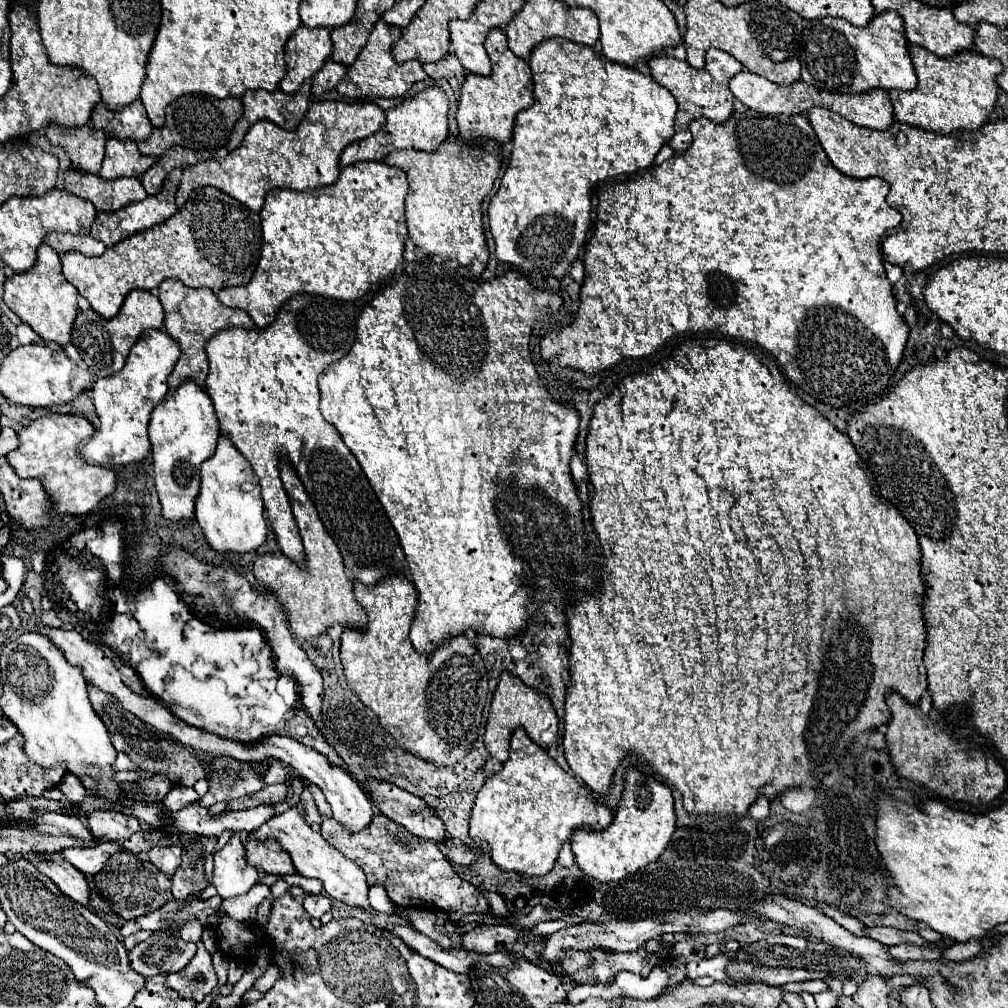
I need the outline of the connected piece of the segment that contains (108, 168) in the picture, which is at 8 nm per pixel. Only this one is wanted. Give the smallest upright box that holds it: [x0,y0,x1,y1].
[100,139,158,181]

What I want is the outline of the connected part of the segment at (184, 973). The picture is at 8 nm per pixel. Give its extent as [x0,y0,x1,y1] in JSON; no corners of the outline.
[166,941,216,997]

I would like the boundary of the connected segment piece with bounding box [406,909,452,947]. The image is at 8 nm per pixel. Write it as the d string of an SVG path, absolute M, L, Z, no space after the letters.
M406 909L406 915L410 919L410 923L418 929L424 931L424 935L428 935L434 943L438 943L440 947L452 947L452 939L446 933L440 933L434 925L434 911L426 911L426 909Z

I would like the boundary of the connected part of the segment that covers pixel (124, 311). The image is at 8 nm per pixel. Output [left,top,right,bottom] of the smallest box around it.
[72,289,164,377]

